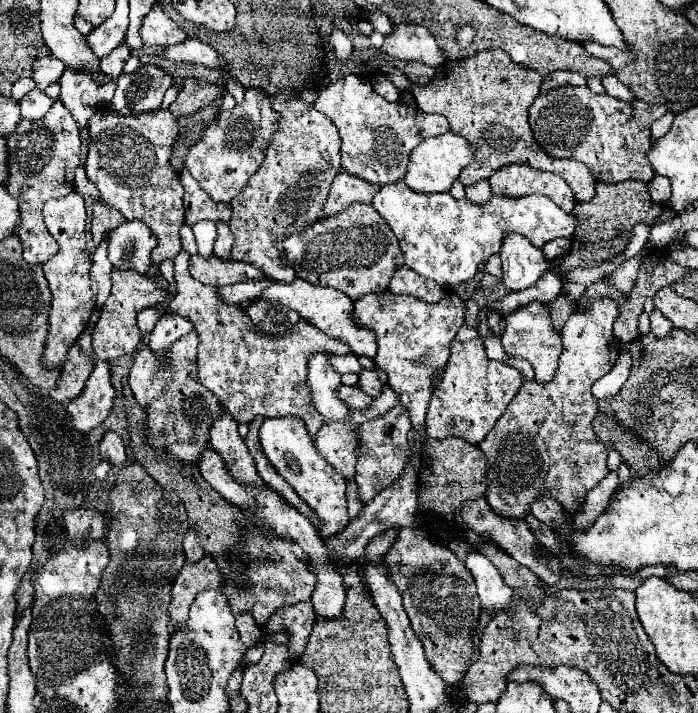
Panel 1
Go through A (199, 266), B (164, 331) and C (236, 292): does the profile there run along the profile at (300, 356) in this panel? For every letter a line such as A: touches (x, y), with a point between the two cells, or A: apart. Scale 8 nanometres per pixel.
A: touches (196, 279)
B: touches (182, 316)
C: touches (226, 301)

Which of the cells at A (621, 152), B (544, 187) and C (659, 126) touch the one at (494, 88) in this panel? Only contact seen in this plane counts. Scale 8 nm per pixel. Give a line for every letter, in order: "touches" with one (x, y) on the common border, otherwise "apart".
A: touches (548, 153)
B: touches (538, 169)
C: apart

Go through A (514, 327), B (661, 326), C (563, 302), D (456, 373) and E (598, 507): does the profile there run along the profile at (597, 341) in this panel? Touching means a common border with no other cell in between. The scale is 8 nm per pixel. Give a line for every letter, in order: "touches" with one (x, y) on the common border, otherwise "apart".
A: touches (557, 362)
B: apart
C: touches (566, 321)
D: touches (502, 413)
E: touches (593, 487)

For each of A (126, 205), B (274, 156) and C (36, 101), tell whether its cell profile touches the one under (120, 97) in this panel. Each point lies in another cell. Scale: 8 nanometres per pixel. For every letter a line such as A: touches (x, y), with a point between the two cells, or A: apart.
A: touches (134, 114)
B: apart
C: apart

